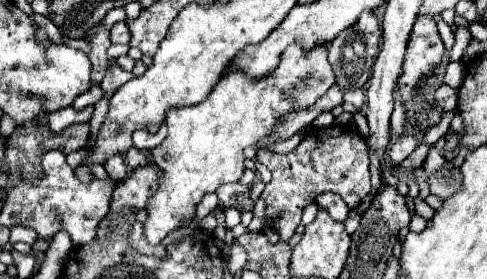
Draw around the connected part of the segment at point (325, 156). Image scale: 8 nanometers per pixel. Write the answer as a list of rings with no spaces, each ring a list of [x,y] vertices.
[[[337,124],[322,130],[310,130],[306,134],[306,138],[300,142],[300,146],[296,150],[292,150],[290,154],[286,154],[286,156],[268,152],[268,150],[258,150],[256,158],[264,166],[268,166],[268,170],[272,172],[272,180],[266,184],[266,188],[262,192],[262,198],[266,202],[266,222],[268,222],[270,228],[276,230],[280,242],[288,242],[290,240],[290,236],[296,232],[296,226],[302,220],[302,210],[308,204],[312,204],[318,194],[322,194],[322,192],[334,192],[334,194],[338,194],[348,204],[348,208],[356,208],[370,194],[372,186],[370,159],[367,150],[366,139],[356,128],[349,125],[344,128]]]

